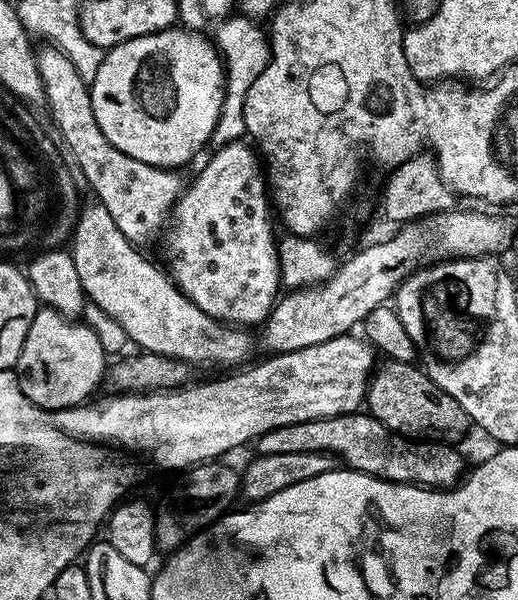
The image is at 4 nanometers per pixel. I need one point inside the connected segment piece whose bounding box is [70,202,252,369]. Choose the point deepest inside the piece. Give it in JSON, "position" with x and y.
{"position":[144,300]}

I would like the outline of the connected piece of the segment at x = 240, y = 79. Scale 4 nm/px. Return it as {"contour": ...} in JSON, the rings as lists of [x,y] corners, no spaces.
{"contour":[[[232,14],[221,18],[211,25],[210,39],[220,53],[224,62],[224,101],[222,114],[218,118],[218,126],[214,126],[211,143],[219,146],[222,144],[235,144],[243,141],[246,136],[246,118],[244,107],[246,98],[253,95],[256,79],[267,73],[270,68],[270,36],[267,31],[260,29],[257,21],[243,15]]]}

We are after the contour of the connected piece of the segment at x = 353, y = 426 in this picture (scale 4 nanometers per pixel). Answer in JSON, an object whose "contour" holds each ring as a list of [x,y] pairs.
{"contour":[[[353,410],[344,416],[317,416],[310,422],[278,426],[278,430],[257,436],[254,448],[261,456],[328,452],[337,461],[344,463],[345,460],[351,471],[365,472],[396,484],[420,484],[423,488],[454,488],[466,475],[464,456],[456,449],[459,447],[448,442],[410,440],[407,436],[399,436],[364,410]]]}

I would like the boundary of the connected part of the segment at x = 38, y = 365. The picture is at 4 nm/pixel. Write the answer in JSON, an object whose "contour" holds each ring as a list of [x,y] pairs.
{"contour":[[[51,310],[37,311],[36,321],[30,326],[28,343],[22,346],[18,375],[22,394],[40,408],[74,408],[83,405],[88,395],[101,386],[105,371],[100,371],[106,360],[101,352],[98,334],[86,323],[68,319]]]}

